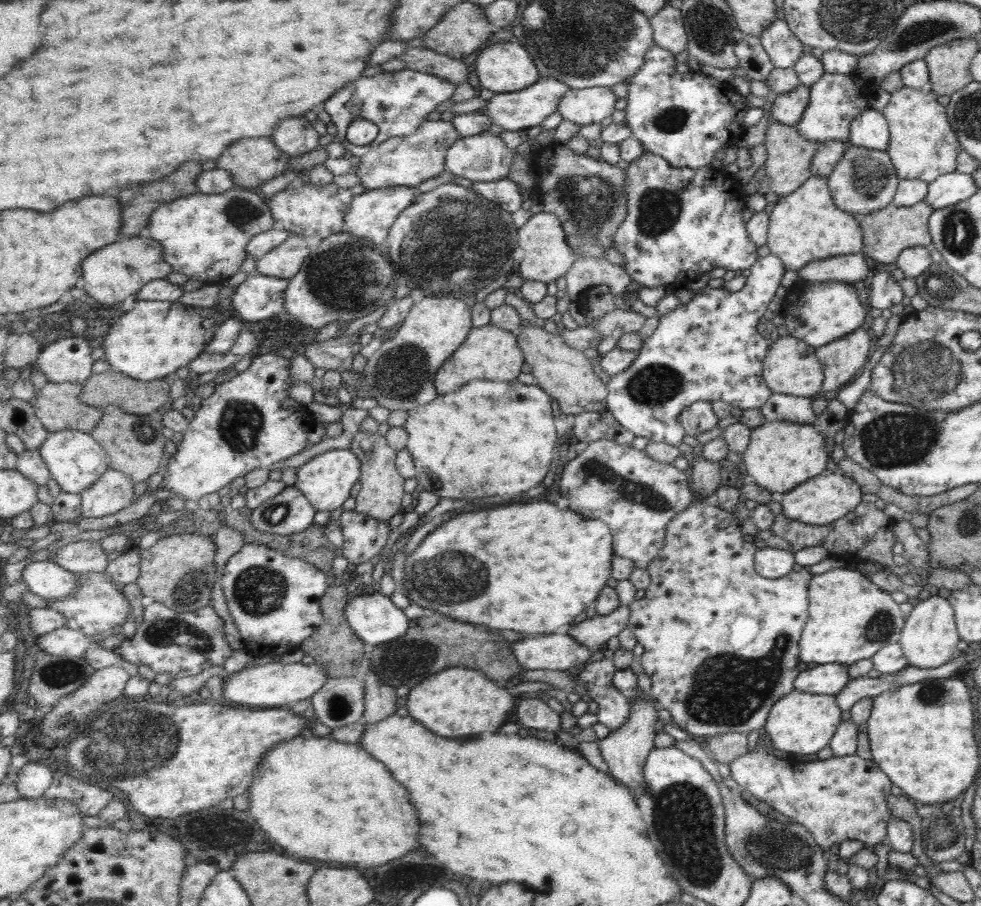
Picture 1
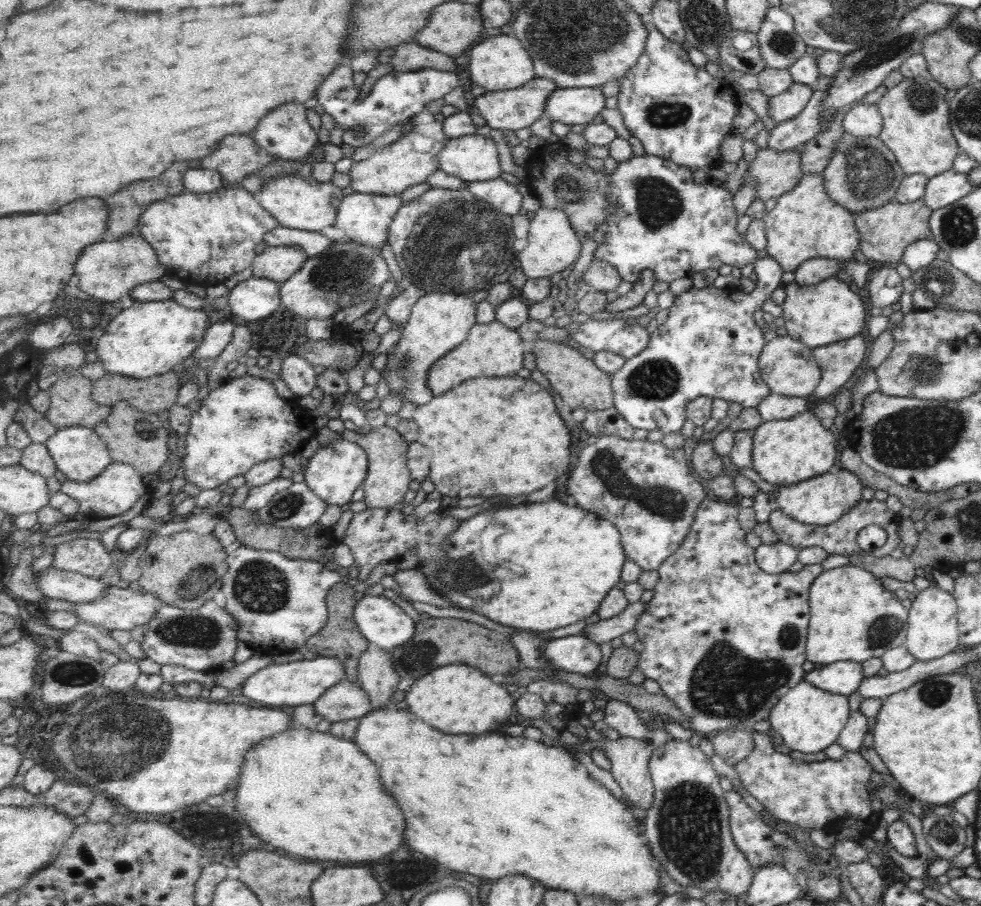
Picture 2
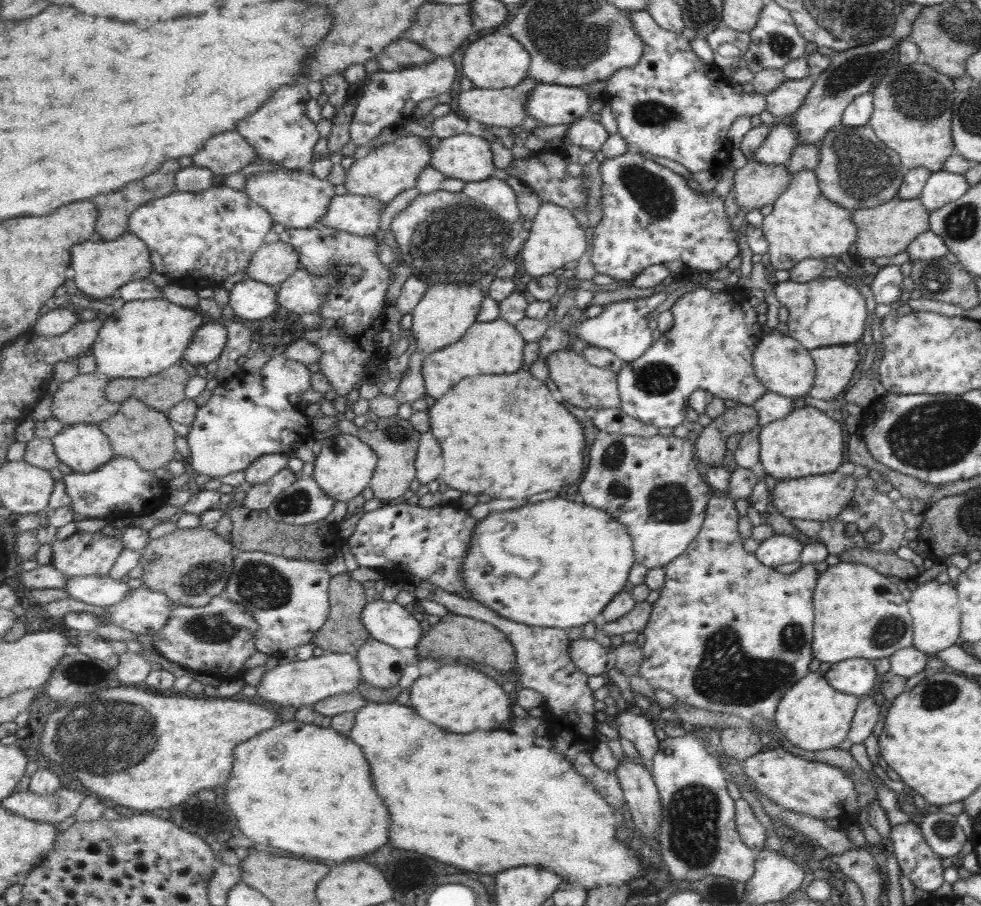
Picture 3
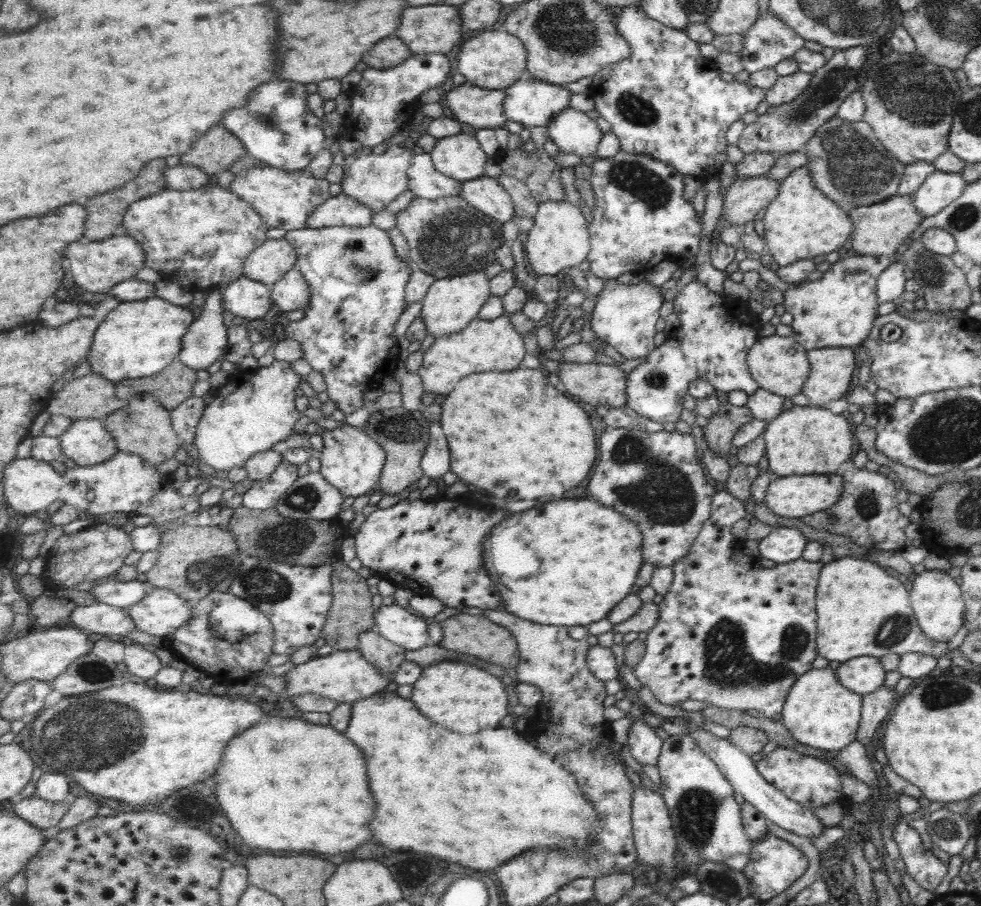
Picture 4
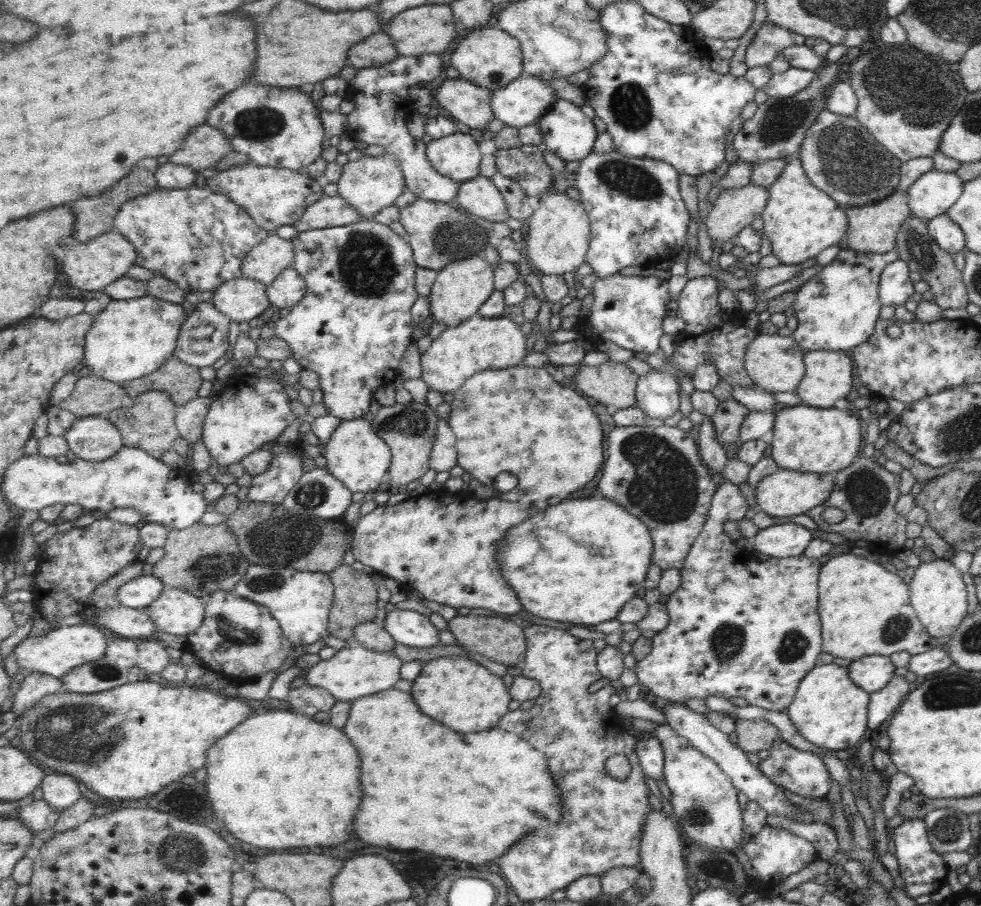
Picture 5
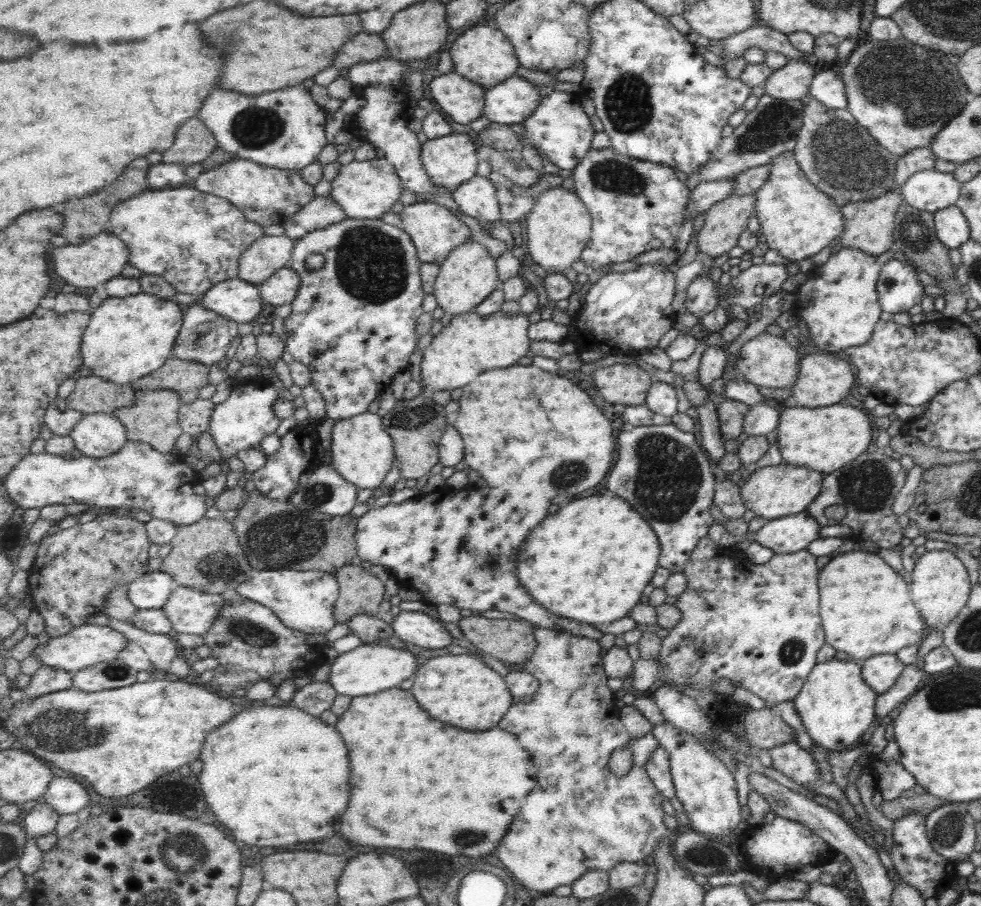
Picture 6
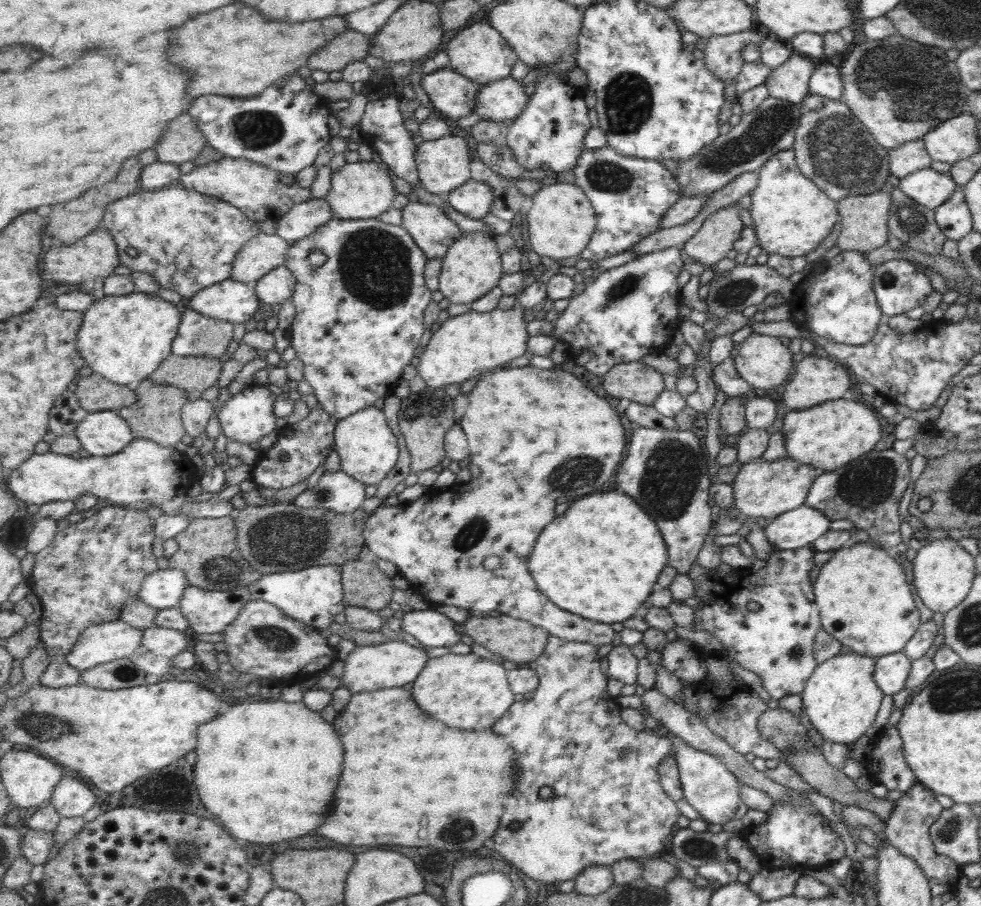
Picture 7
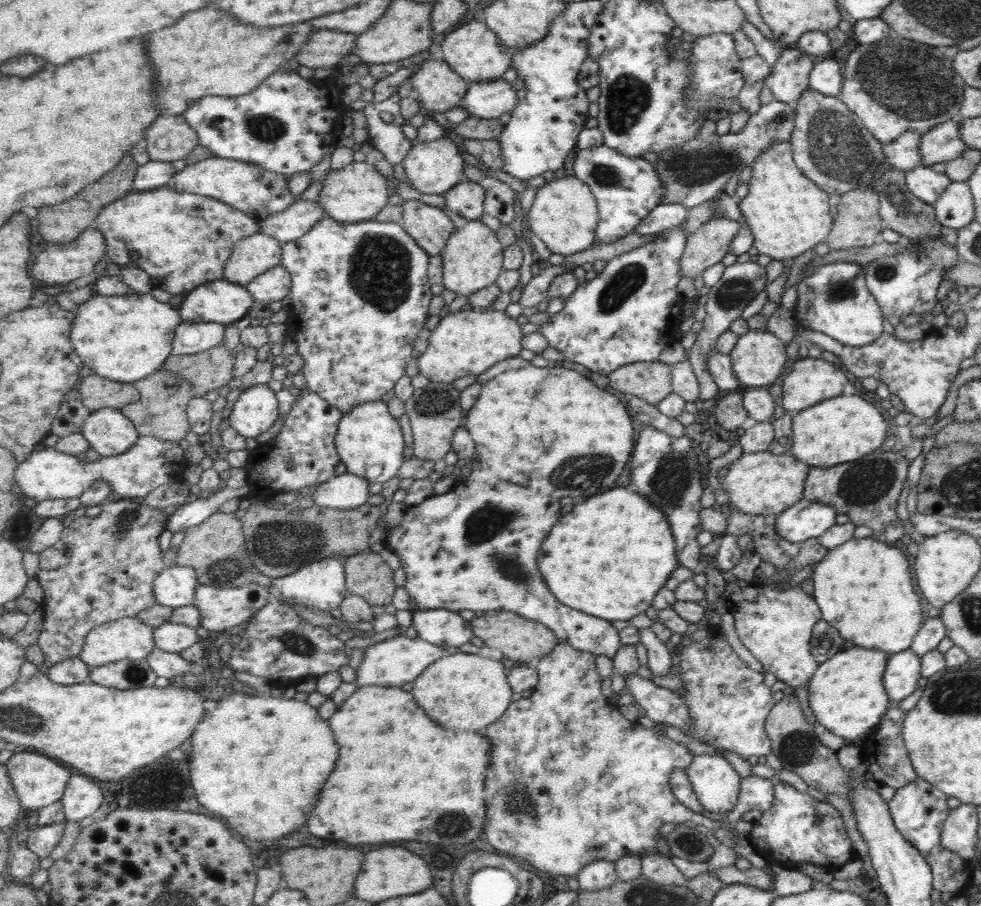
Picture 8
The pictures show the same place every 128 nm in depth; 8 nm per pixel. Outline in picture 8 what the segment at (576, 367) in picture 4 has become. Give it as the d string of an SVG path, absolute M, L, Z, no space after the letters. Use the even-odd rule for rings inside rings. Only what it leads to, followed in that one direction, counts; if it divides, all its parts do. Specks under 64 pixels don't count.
M664 361L636 362L618 367L609 375L610 384L623 393L633 394L658 405L675 392L674 366Z

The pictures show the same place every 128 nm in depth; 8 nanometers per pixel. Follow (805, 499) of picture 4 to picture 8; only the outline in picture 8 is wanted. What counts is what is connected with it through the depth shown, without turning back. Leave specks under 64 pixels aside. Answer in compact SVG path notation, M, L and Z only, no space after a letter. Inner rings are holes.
M770 451L752 452L733 461L721 487L729 494L729 503L740 512L762 516L779 515L783 510L803 500L806 476L811 467L800 462L790 453L776 454Z

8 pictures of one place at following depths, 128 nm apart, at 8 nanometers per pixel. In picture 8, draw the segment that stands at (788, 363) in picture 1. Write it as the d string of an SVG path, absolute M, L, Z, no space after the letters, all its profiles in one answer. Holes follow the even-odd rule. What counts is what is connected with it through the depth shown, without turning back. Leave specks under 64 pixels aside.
M751 330L739 336L728 356L741 385L764 388L781 376L789 359L783 342L776 336L768 331Z

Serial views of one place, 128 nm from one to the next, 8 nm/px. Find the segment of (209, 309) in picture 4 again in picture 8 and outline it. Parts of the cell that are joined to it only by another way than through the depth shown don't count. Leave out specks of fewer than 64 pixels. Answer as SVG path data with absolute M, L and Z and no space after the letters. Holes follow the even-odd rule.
M183 321L177 329L176 355L193 355L224 345L227 325L217 322Z

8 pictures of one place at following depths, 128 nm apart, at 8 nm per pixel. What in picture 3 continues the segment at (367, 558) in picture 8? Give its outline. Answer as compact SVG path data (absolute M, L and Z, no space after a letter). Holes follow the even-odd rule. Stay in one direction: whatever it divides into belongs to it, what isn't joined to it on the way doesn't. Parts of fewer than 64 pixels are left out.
M350 572L342 573L333 577L331 582L331 615L328 622L321 628L313 642L321 647L326 653L342 653L359 656L359 652L371 636L371 631L363 621L363 612L367 604L371 602L371 592L364 588L362 582L354 580Z

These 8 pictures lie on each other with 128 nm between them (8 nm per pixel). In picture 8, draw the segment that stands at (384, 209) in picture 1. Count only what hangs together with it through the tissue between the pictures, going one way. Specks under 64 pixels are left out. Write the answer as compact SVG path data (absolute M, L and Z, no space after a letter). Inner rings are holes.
M300 199L288 210L262 221L260 226L264 234L284 244L303 239L325 217L324 207L319 202Z

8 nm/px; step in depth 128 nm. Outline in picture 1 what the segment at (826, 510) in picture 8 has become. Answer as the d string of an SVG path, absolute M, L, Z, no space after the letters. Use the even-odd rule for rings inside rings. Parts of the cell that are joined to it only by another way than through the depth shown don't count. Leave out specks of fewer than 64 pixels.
M762 546L756 552L756 567L760 576L768 579L778 579L793 571L795 556L782 548Z

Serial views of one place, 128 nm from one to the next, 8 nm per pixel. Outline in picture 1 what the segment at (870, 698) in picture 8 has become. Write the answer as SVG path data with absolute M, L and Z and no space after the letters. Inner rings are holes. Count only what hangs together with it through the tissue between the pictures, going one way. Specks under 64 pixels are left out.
M793 690L770 708L763 727L774 749L792 756L814 755L829 746L837 726L842 722L842 710L836 705L836 696Z

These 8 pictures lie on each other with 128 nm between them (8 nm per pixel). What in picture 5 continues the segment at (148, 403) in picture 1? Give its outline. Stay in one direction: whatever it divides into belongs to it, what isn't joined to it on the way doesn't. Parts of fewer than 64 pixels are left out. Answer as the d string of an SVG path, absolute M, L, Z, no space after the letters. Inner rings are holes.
M174 356L151 375L126 381L123 385L134 397L150 391L166 391L171 393L176 404L188 404L200 396L200 389L204 386L200 369Z

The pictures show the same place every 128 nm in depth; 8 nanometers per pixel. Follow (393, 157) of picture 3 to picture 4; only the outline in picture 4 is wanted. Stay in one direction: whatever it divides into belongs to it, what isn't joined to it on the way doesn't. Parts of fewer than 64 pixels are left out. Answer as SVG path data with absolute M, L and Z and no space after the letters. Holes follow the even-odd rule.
M407 143L387 147L382 154L359 154L350 166L345 167L343 193L360 200L376 213L386 210L386 207L395 202L398 197L411 191L409 171L414 155L415 150L408 147Z

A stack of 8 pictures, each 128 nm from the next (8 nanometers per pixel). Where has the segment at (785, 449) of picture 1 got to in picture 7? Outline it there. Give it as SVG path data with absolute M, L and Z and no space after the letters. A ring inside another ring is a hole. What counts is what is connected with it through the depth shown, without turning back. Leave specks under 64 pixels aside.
M853 399L828 400L804 410L792 409L783 420L787 456L808 464L819 472L832 471L870 452L885 438L876 410Z

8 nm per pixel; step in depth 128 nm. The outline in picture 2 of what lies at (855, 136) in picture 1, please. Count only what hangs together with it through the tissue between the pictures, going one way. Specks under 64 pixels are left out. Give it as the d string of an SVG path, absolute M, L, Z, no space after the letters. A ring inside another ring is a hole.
M857 103L844 114L843 130L852 136L879 137L883 120L876 104Z

